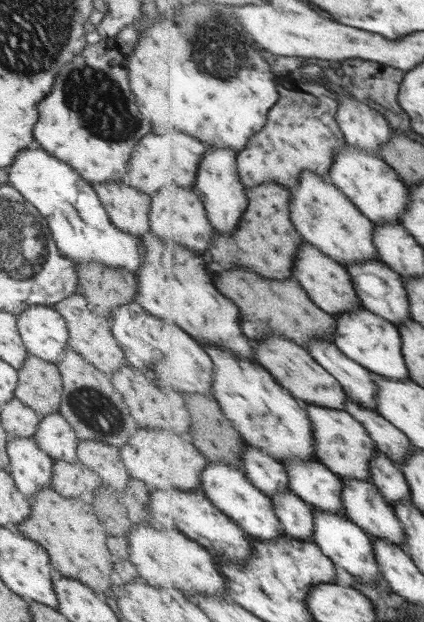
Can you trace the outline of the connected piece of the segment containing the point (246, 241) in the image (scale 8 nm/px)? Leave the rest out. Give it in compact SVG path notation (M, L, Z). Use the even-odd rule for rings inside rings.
M273 182L265 183L263 186L255 188L247 188L249 197L248 210L245 211L244 218L241 219L240 228L233 232L231 237L224 237L219 230L216 230L216 236L213 240L214 244L208 248L207 257L213 261L217 261L222 267L227 269L249 268L253 272L271 280L289 280L293 278L293 268L295 268L295 260L299 256L299 248L303 244L301 234L295 230L294 222L291 222L292 208L292 192L285 186L273 184Z

